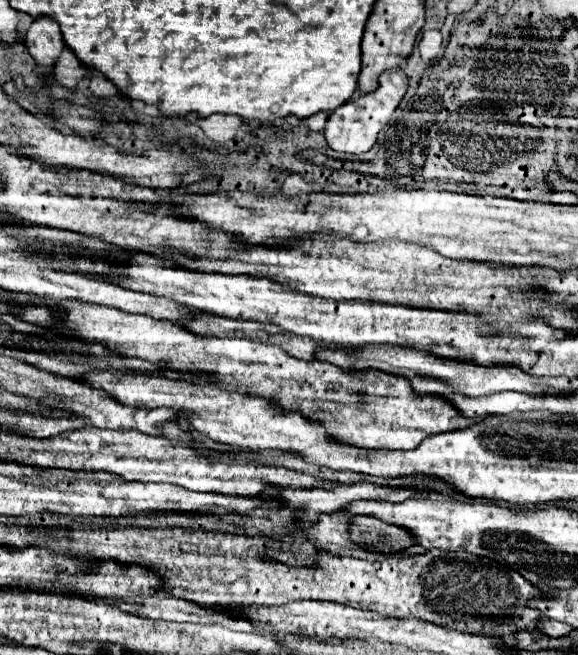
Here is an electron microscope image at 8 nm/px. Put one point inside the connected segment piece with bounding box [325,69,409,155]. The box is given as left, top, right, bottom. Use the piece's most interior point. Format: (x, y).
(353, 128)

